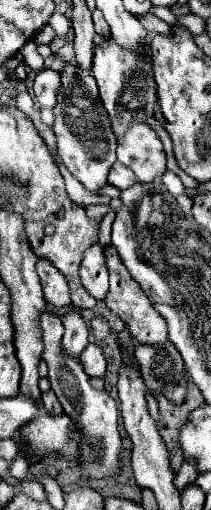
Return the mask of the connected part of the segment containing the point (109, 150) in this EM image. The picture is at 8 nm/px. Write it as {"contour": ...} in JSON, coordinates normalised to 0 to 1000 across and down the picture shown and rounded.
{"contour":[[[318,127],[299,139],[299,171],[280,175],[270,210],[261,210],[261,245],[251,257],[270,265],[280,308],[318,324],[318,331],[365,347],[393,367],[431,378],[469,378],[507,363],[507,343],[526,324],[545,320],[545,288],[555,273],[536,265],[507,218],[469,194],[460,163],[422,139],[393,139],[355,127]]]}

